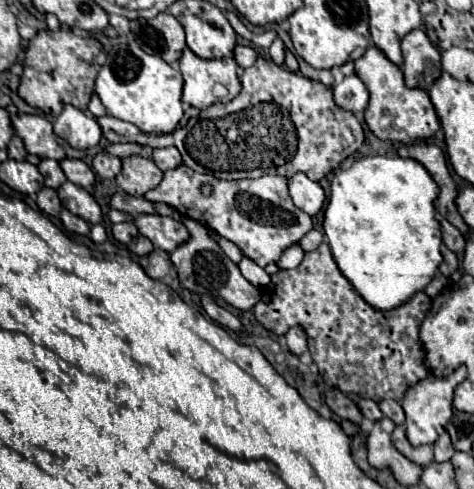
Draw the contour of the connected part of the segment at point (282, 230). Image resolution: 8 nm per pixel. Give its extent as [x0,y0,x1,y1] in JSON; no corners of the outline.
[145,166,313,268]

